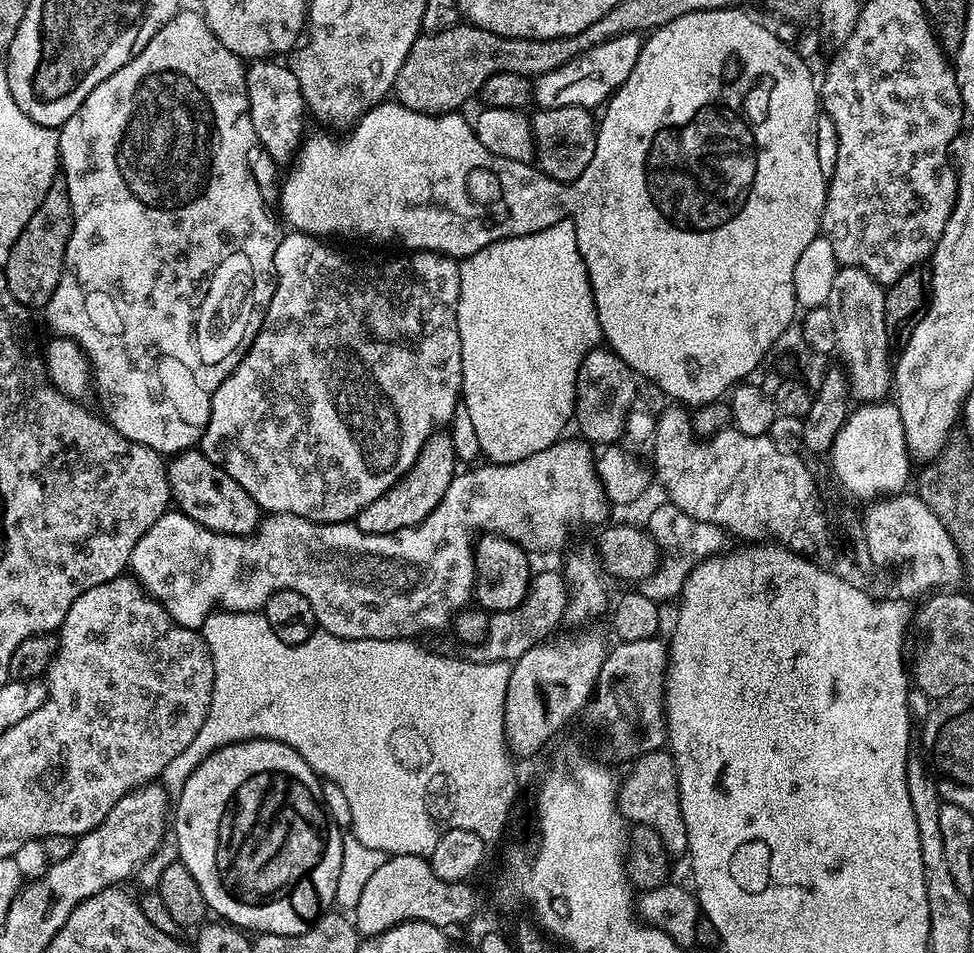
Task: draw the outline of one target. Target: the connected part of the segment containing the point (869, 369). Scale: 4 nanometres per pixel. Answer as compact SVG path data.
M840 266L836 269L836 282L835 287L838 289L838 298L840 294L840 304L842 307L845 308L848 313L844 316L844 321L840 320L839 323L835 325L835 351L837 353L840 352L840 360L842 363L844 363L843 371L846 373L846 384L848 380L848 384L850 387L852 387L852 392L854 395L857 396L857 401L860 402L880 402L885 399L884 396L887 394L889 395L890 389L893 387L894 384L894 372L893 369L890 367L890 360L888 364L888 336L890 336L890 330L886 326L886 318L884 317L884 293L885 289L880 285L874 277L870 273L868 273L866 270L862 270L861 268L849 268L847 266Z

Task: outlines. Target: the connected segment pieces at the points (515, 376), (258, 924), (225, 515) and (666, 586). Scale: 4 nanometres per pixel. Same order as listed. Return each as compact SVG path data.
M561 218L549 228L532 232L529 236L515 236L513 240L500 240L497 244L491 244L489 248L483 248L482 251L467 257L459 265L459 269L460 292L456 303L456 325L460 335L460 395L464 398L462 406L476 429L481 453L485 457L488 455L487 459L493 464L513 464L557 443L565 422L571 417L568 406L572 396L573 369L576 368L578 353L588 348L589 341L598 328L596 321L592 319L594 301L588 273L584 271L584 261L576 250L576 237L572 235L572 221L568 218Z
M242 740L234 744L224 744L215 748L204 757L204 761L196 767L186 778L182 790L175 797L176 800L176 848L180 851L179 863L184 864L186 870L197 880L204 895L204 903L209 909L217 912L217 917L241 929L253 928L253 933L270 932L278 935L300 935L313 922L319 920L325 910L333 907L336 899L336 887L342 870L342 850L344 840L336 828L328 821L328 812L323 808L324 788L321 777L307 760L303 760L290 746L277 740Z
M199 450L177 452L167 461L168 490L175 507L211 532L224 532L228 536L248 536L256 531L262 519L262 509L224 473L223 467Z
M671 502L663 503L649 514L648 524L646 523L647 531L656 542L659 564L652 575L638 584L638 591L642 595L657 602L668 600L671 596L673 599L683 588L684 577L689 576L708 557L717 555L725 547L723 544L726 539L724 529L718 525L690 518L690 514L678 510L678 506Z

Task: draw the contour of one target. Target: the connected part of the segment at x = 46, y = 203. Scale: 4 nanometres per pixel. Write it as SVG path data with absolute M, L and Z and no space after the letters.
M57 178L50 190L46 190L46 198L42 198L38 210L34 210L30 222L26 222L22 234L18 234L8 261L2 266L2 275L10 286L10 294L14 294L14 298L25 309L43 309L54 294L60 275L64 273L66 246L70 242L71 233L72 207L68 188L63 179Z

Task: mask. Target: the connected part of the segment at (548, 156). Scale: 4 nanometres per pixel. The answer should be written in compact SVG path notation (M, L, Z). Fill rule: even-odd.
M566 106L565 108L540 108L537 116L531 117L531 139L534 141L534 160L540 171L553 180L571 182L586 170L590 158L594 158L597 121L587 108Z

